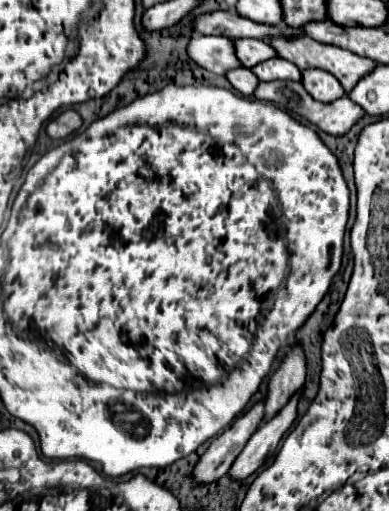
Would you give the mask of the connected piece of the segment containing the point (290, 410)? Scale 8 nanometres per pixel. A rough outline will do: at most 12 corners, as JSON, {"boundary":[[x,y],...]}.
{"boundary":[[298,396],[260,426],[228,470],[246,480],[276,452],[296,418]]}

